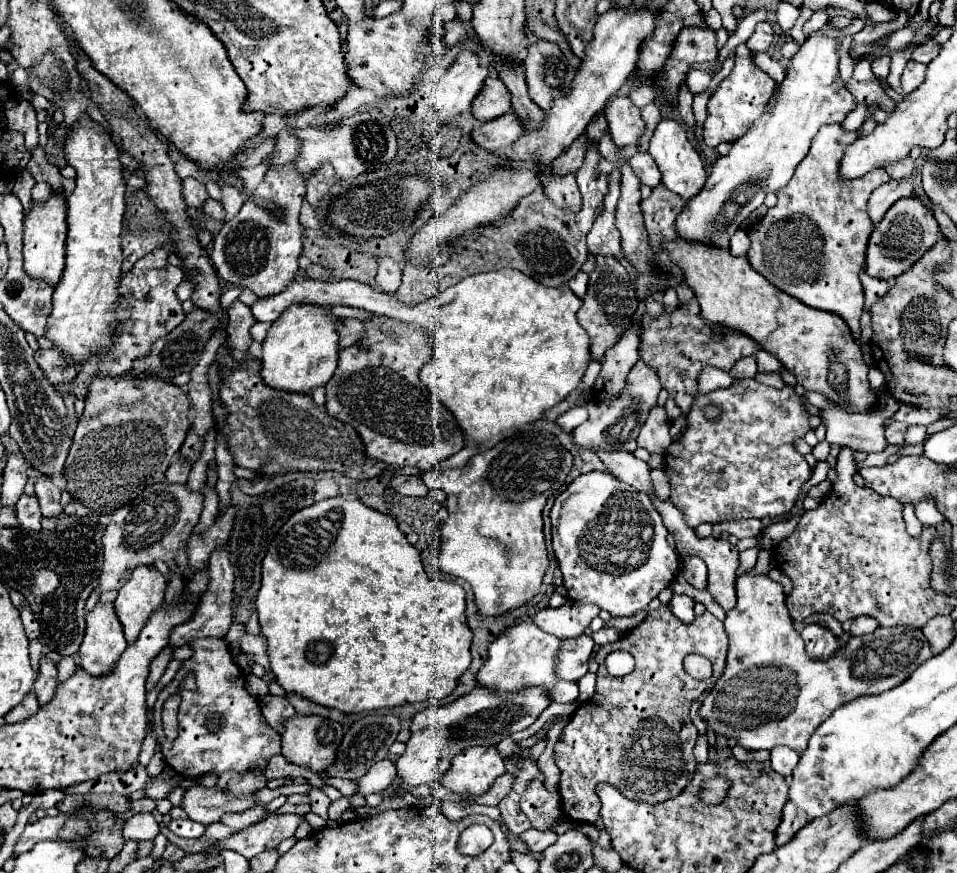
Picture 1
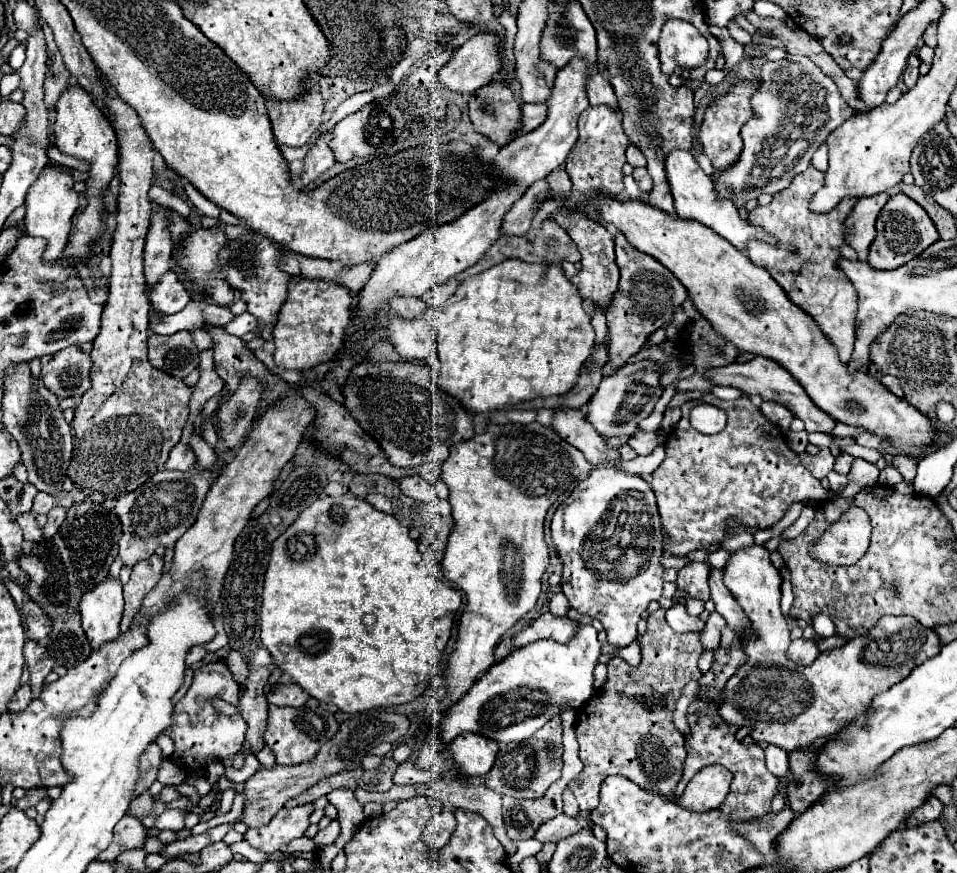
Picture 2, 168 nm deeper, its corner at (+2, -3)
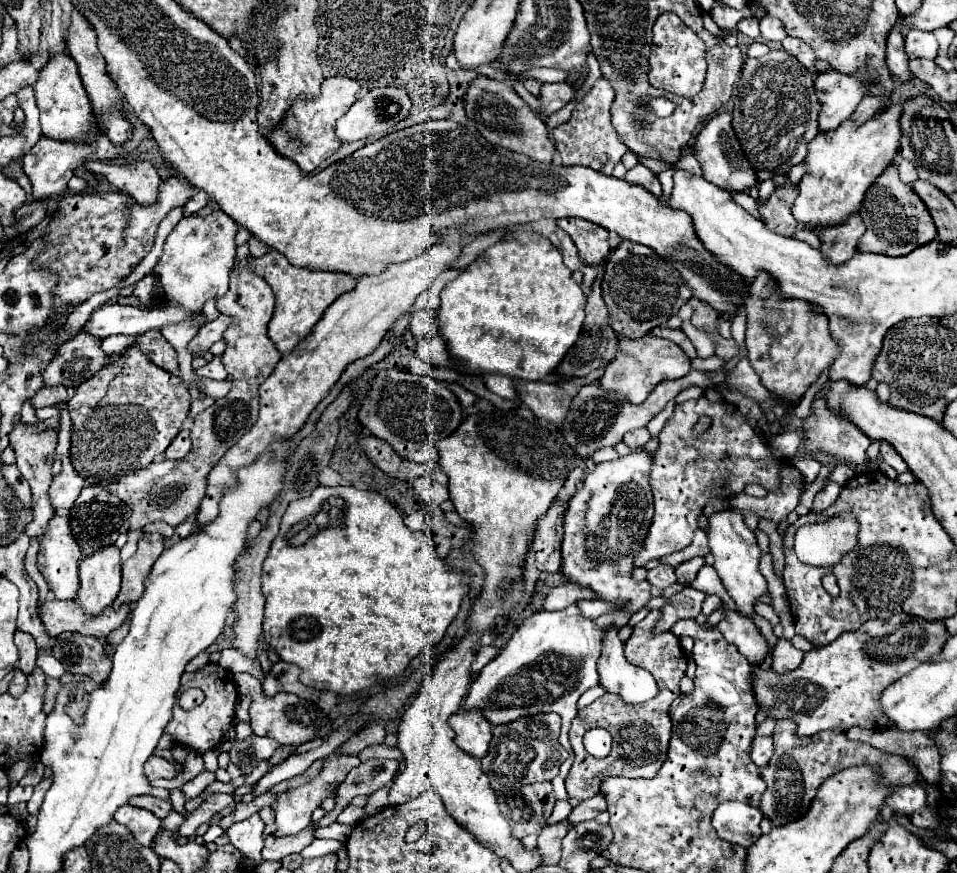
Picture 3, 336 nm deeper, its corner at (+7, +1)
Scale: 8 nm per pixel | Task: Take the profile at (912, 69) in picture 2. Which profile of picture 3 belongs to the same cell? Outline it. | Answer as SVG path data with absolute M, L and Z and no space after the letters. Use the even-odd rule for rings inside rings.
M898 25L888 35L886 65L888 65L890 73L896 75L900 81L910 81L912 73L908 69L908 53L904 49L904 35L902 35L902 31L900 31Z

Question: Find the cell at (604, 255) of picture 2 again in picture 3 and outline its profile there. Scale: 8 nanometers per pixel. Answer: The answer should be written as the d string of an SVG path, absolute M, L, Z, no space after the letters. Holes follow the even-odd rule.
M556 219L556 225L564 229L574 245L578 247L578 255L582 265L602 267L606 257L610 255L610 233L604 227L598 227L584 219Z

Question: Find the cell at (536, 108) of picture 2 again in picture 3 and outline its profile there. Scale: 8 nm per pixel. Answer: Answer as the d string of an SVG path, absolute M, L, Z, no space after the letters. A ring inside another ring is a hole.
M544 83L538 97L540 115L550 117L552 113L560 111L572 97L574 97L574 89L570 83Z

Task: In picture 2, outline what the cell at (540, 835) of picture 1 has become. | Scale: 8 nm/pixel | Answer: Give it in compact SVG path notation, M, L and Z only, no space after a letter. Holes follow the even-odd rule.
M565 813L557 815L555 819L543 823L539 827L539 831L535 833L535 839L541 841L541 843L557 843L559 839L565 839L567 835L573 835L575 831L581 831L583 827L591 827L591 819L589 815L579 815L579 817L569 817Z

